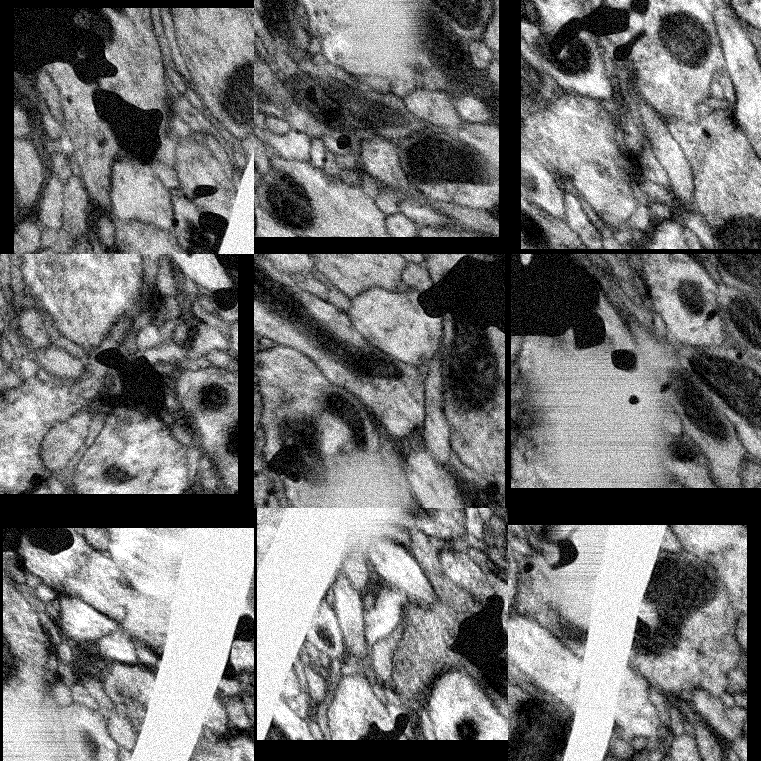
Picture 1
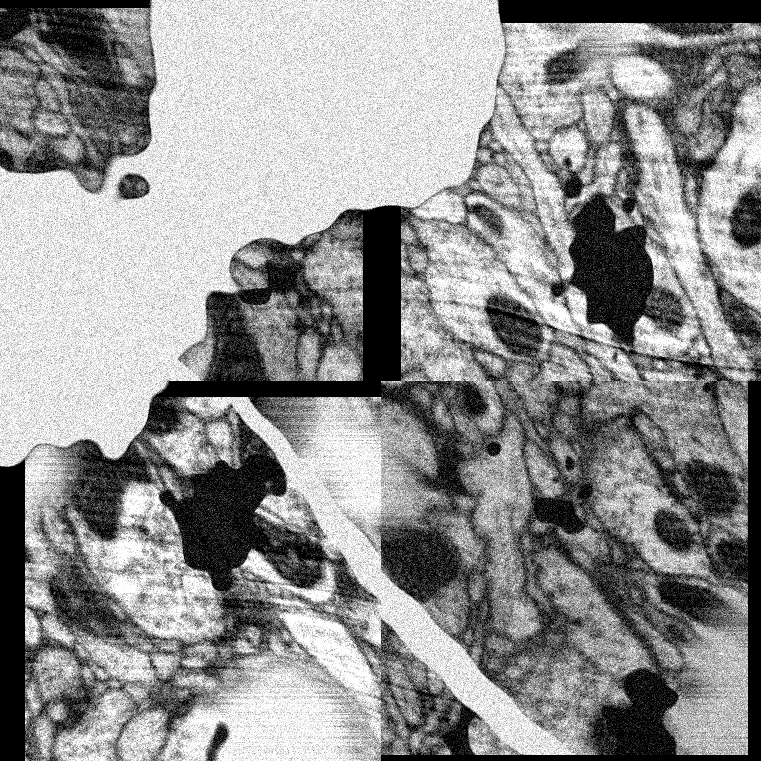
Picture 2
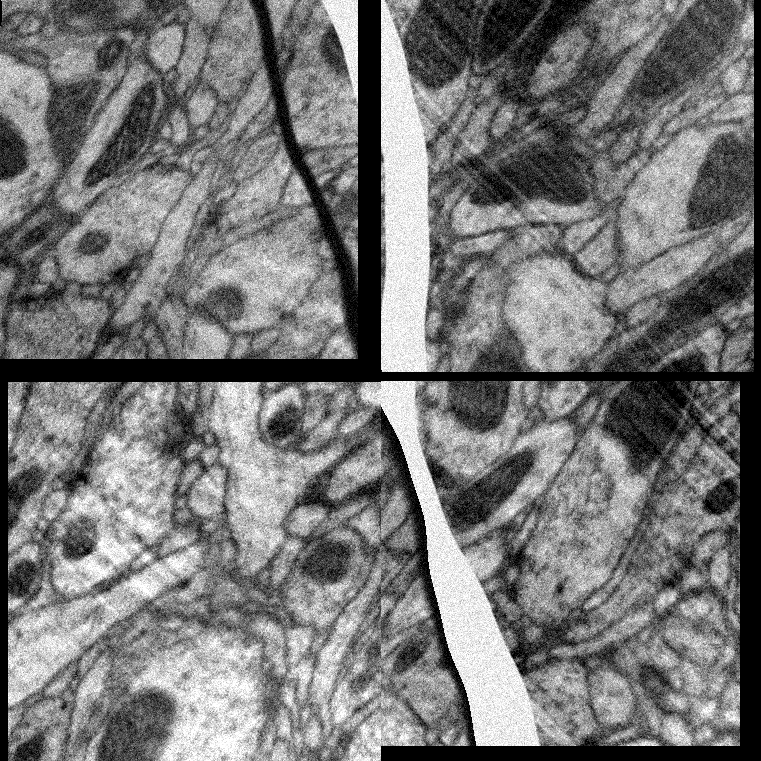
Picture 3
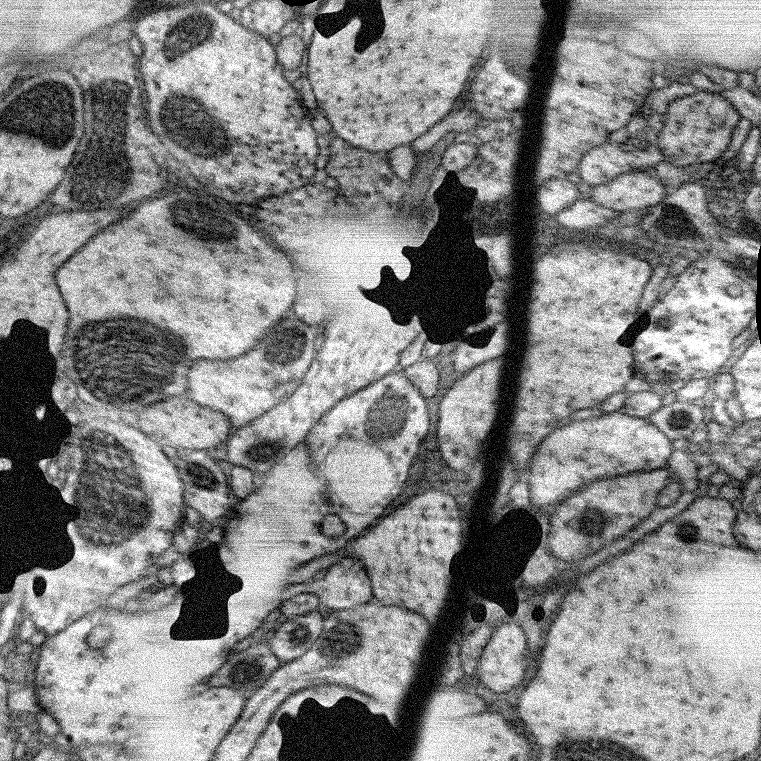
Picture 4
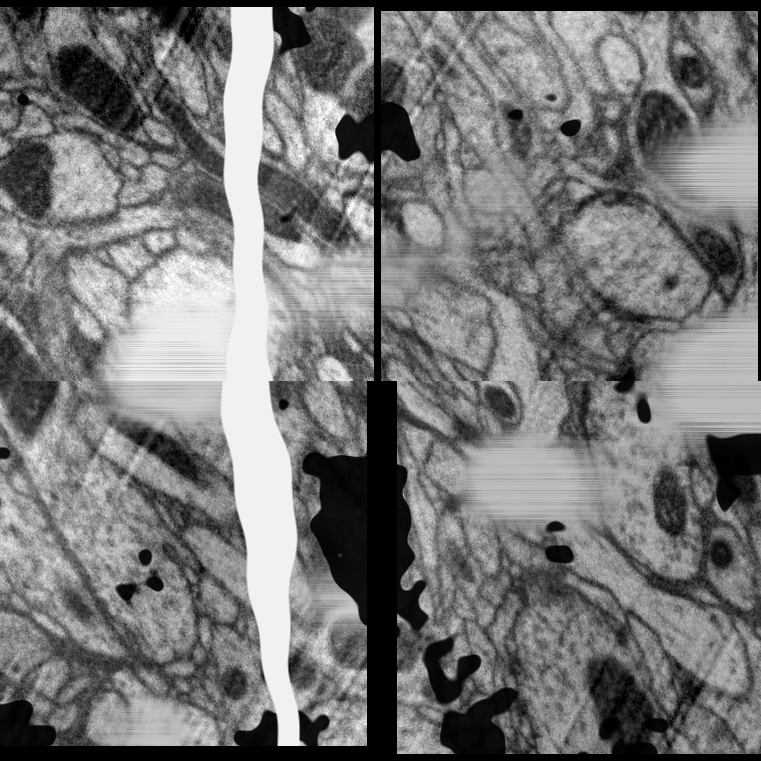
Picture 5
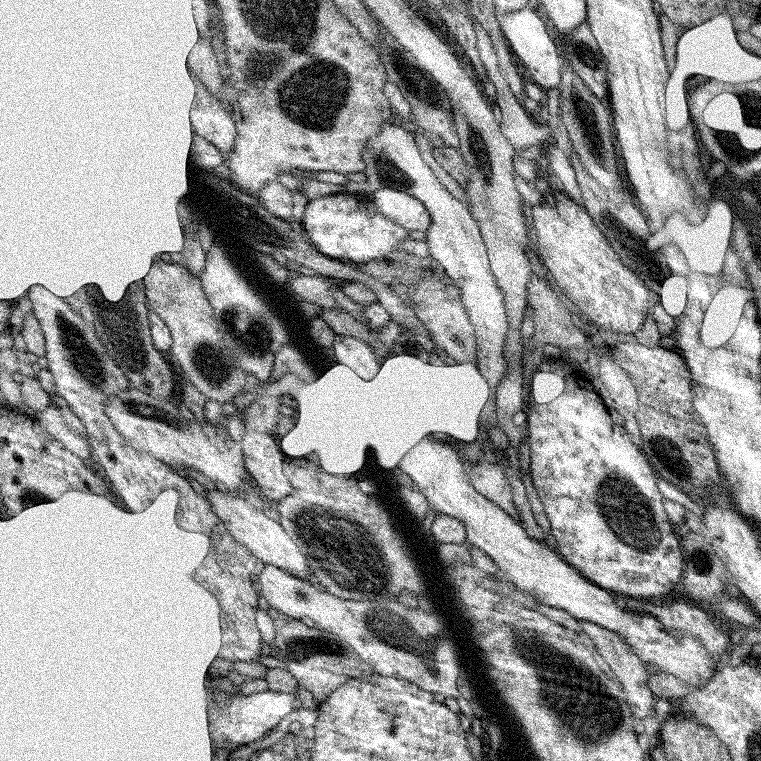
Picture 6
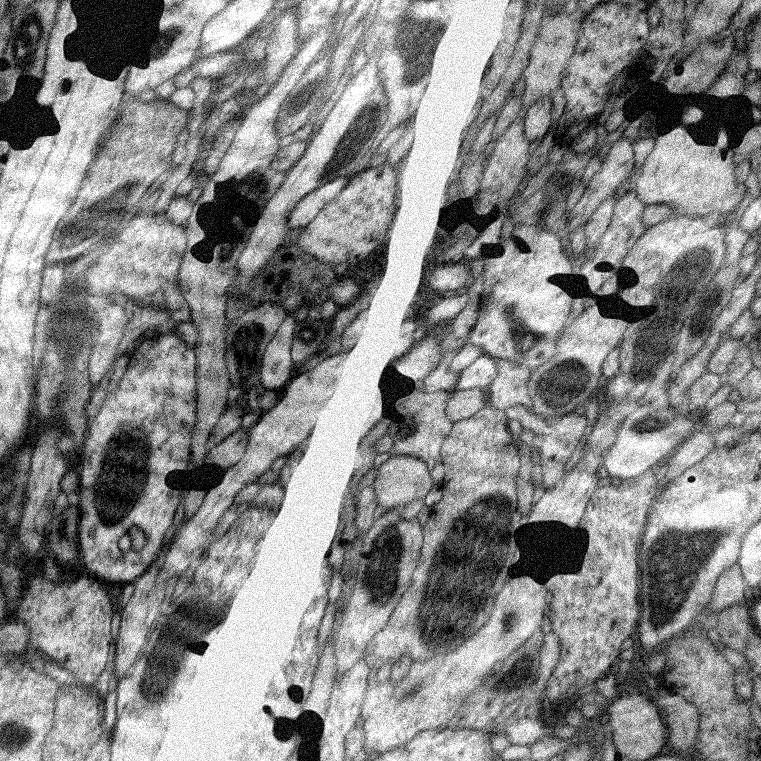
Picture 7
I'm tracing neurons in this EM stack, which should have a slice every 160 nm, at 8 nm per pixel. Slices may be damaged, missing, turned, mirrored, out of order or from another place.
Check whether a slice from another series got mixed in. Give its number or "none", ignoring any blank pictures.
4

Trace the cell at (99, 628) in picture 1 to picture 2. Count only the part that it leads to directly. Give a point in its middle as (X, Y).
(343, 374)

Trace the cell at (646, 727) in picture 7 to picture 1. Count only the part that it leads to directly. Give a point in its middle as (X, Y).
(61, 446)

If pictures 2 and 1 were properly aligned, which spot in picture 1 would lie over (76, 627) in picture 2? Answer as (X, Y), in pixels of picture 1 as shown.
(8, 324)

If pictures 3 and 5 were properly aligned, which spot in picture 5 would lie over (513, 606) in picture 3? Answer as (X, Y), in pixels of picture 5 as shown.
(197, 625)

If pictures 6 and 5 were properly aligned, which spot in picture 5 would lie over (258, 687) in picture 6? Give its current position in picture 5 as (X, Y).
(196, 706)

